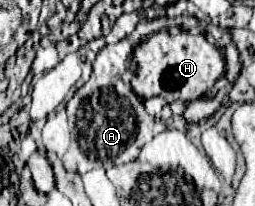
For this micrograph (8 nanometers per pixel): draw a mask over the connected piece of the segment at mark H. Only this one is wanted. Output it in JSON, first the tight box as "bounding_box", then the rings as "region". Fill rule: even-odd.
{"bounding_box":[131,30,225,104],"region":[[[189,30],[179,32],[155,32],[145,38],[135,50],[131,62],[135,64],[135,72],[131,78],[131,86],[141,98],[159,96],[169,104],[173,100],[193,102],[205,96],[215,80],[225,74],[225,62],[217,46],[209,44],[203,34],[191,34]]]}

